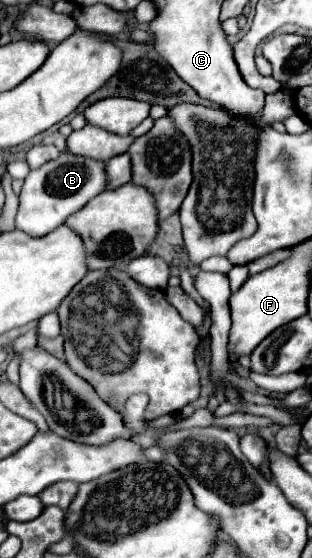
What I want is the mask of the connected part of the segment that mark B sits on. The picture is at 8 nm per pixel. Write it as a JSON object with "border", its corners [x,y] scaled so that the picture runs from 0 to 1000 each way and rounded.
{"border":[[[199,272],[179,287],[160,287],[128,301],[96,305],[64,348],[51,409],[90,416],[96,423],[160,419],[192,401],[205,401],[224,384],[269,373],[282,358],[295,358],[340,337],[346,337],[346,312],[333,287],[231,280],[224,272]]]}

